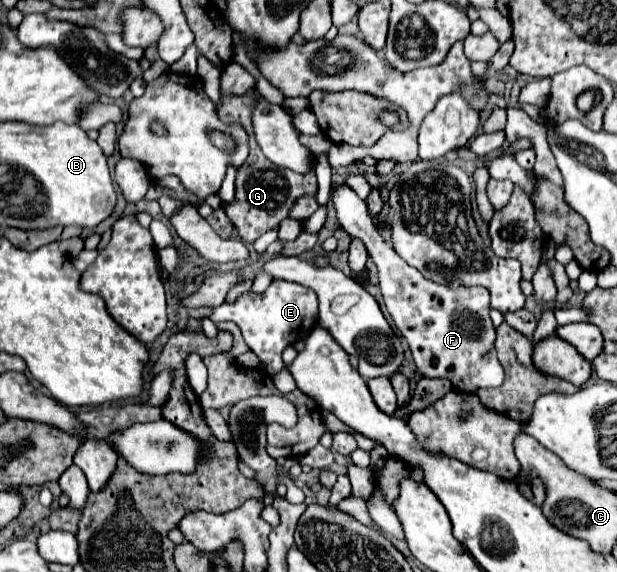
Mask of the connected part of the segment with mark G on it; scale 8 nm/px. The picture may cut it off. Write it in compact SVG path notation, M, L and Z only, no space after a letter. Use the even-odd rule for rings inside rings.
M251 134L249 144L251 144L249 158L237 170L237 180L235 180L237 194L235 194L235 200L225 206L225 212L231 218L231 222L235 224L239 236L245 242L255 242L261 234L265 234L267 230L279 226L279 222L289 214L291 206L295 204L295 200L299 196L317 192L317 178L315 178L313 168L309 172L305 172L305 174L299 174L299 172L293 172L293 170L281 172L275 164L271 164L263 156L259 144L255 142L255 134ZM257 172L265 172L265 176L255 176Z

